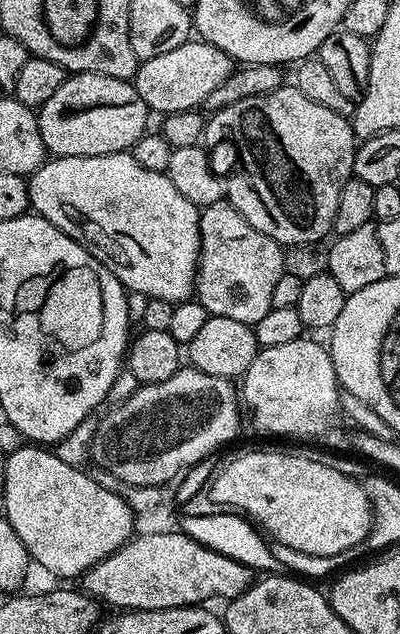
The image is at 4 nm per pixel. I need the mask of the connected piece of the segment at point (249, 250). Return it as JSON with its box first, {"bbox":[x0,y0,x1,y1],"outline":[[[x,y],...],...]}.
{"bbox":[194,201,285,325],"outline":[[[224,201],[202,208],[199,213],[199,274],[195,276],[194,290],[197,301],[205,305],[208,316],[233,317],[233,321],[254,325],[273,307],[273,289],[285,273],[283,255],[281,244],[261,233],[261,229],[253,229],[253,225],[249,225],[231,203]]]}

